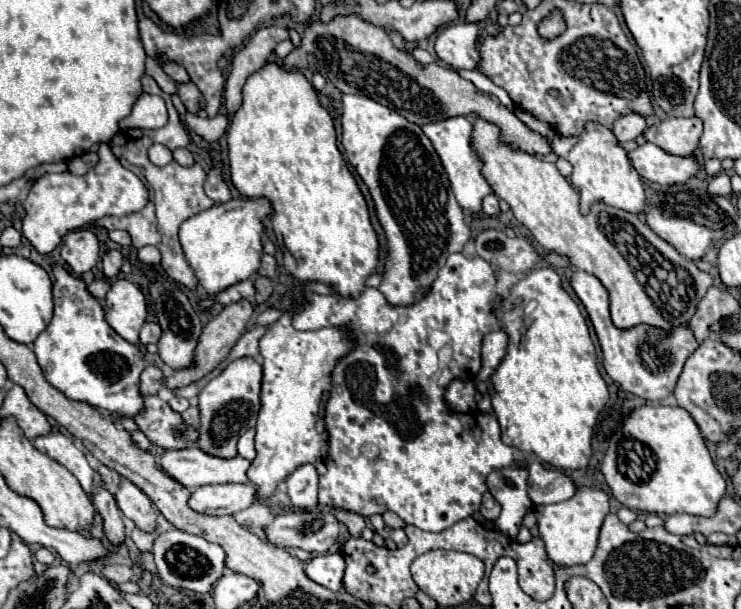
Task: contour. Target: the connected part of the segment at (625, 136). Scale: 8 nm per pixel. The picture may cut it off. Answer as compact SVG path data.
M631 113L627 117L619 117L619 121L615 121L613 125L613 135L625 143L625 141L635 141L643 131L645 131L647 123L643 117L639 117L637 113Z

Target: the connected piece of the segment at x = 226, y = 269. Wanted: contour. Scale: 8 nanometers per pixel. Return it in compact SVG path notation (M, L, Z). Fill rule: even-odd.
M235 197L223 205L213 205L181 223L179 243L187 263L193 267L197 283L205 289L209 297L219 291L251 279L257 275L261 265L261 235L265 231L263 221L271 215L271 205L267 199L247 199Z

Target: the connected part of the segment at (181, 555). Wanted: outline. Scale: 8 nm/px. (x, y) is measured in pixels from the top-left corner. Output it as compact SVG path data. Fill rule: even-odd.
M179 529L167 531L155 539L153 557L155 557L157 575L161 583L167 587L175 587L179 591L209 593L213 585L223 577L223 571L225 571L225 551L221 545ZM195 577L201 577L201 579L195 579Z

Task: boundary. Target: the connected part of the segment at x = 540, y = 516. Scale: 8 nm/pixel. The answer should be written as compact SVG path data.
M579 487L575 495L567 501L535 507L539 535L545 541L551 561L555 565L567 565L567 567L591 561L599 539L599 529L607 513L609 513L609 495L603 489L595 487Z

